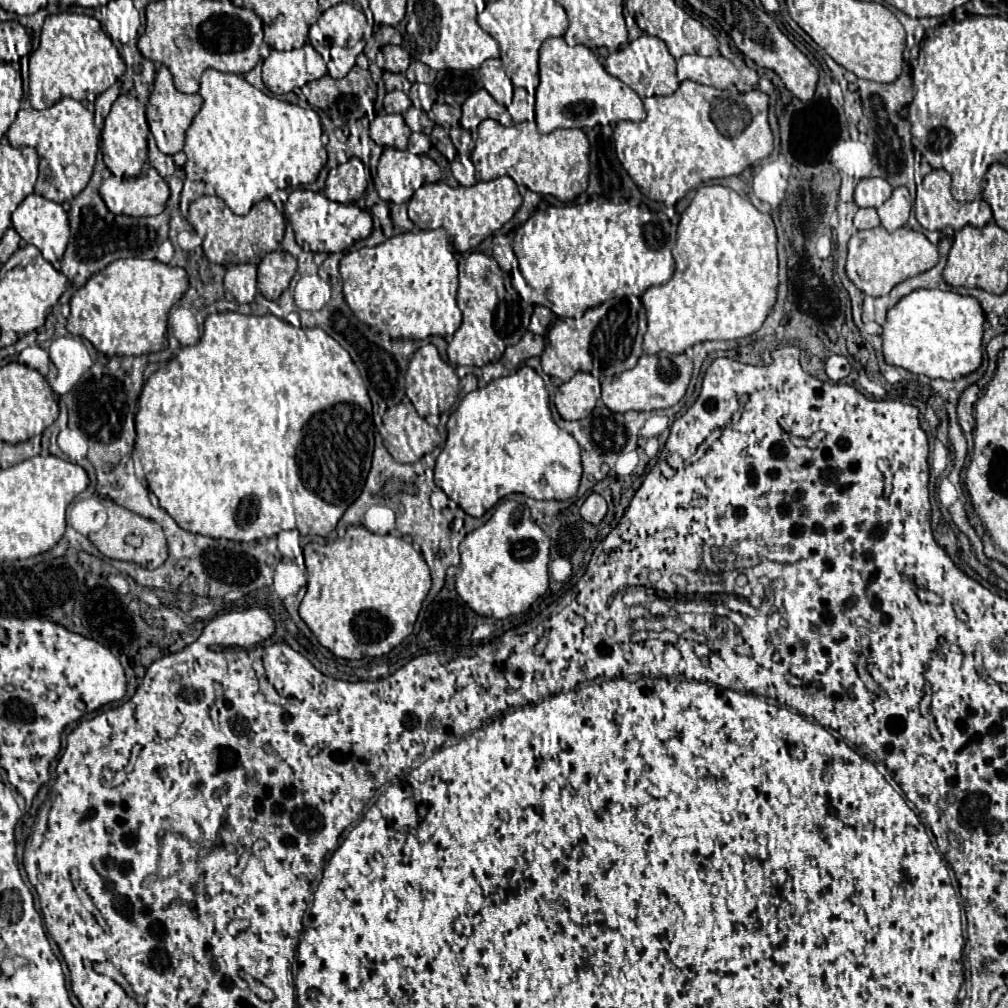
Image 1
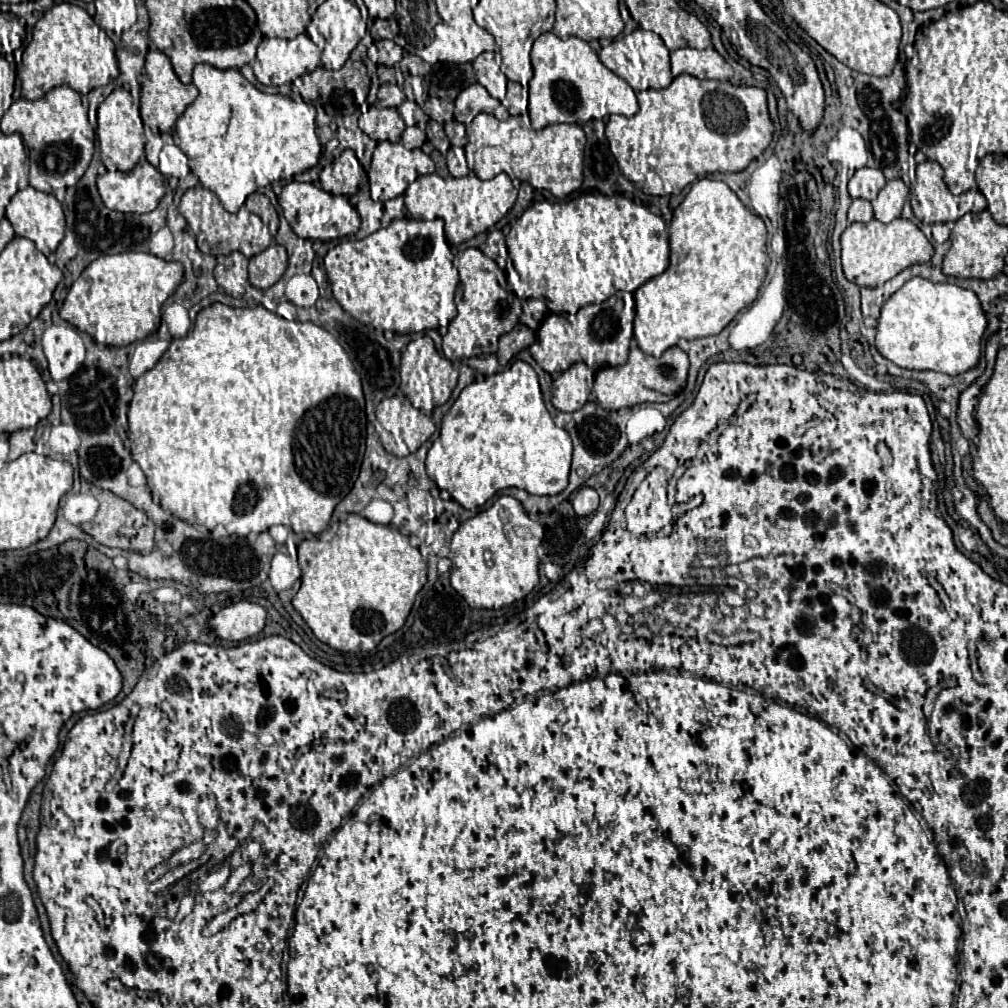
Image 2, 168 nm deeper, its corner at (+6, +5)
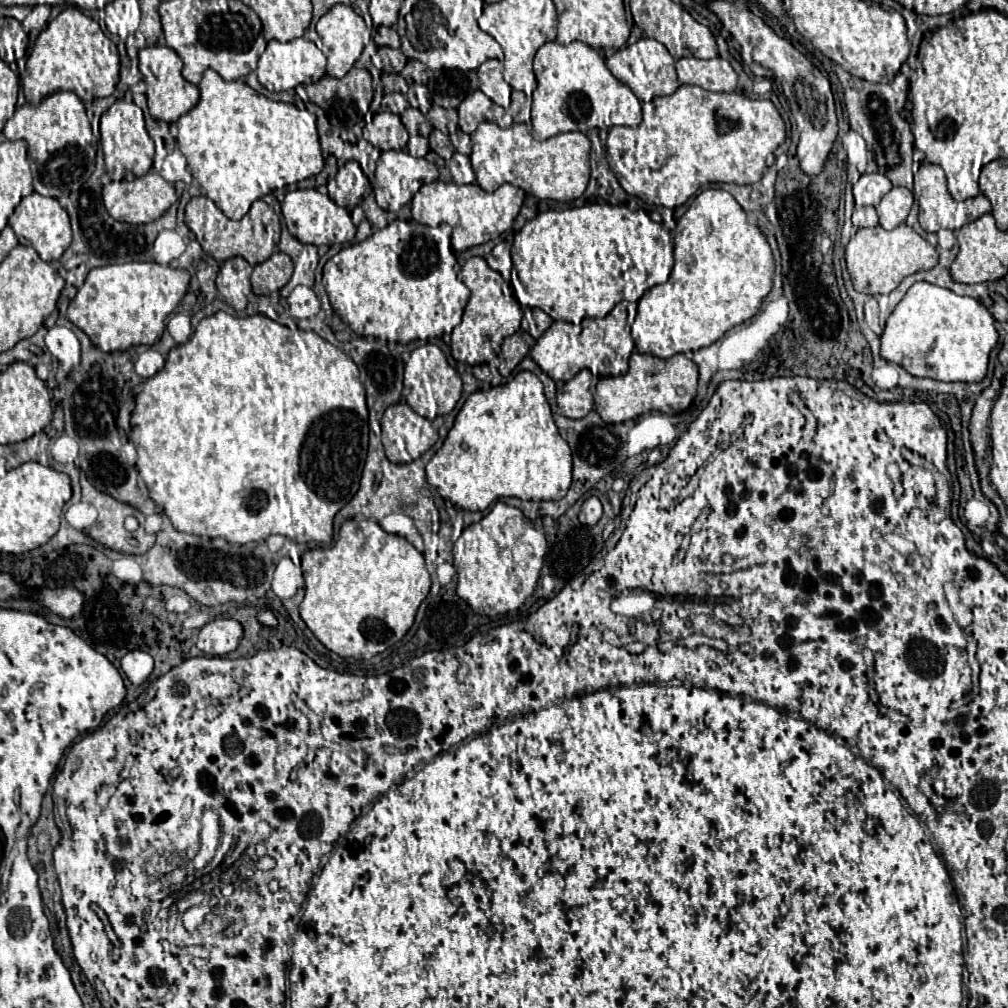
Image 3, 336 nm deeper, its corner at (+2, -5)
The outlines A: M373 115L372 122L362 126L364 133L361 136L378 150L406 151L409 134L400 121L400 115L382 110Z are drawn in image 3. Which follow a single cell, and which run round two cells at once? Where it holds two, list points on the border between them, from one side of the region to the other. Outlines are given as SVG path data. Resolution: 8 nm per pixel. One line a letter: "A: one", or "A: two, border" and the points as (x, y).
A: one

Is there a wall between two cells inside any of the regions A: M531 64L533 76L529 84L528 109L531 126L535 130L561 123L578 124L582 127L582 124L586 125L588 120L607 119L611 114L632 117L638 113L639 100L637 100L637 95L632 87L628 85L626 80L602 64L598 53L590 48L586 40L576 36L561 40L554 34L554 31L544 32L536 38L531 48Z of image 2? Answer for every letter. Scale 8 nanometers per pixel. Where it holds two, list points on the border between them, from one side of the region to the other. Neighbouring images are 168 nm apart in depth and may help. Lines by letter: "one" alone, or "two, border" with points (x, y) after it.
A: one

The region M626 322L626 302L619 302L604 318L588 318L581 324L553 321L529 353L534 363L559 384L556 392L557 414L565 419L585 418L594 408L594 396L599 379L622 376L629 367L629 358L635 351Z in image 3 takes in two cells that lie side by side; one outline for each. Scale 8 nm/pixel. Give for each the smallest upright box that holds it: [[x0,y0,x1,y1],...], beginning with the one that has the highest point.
[[529,302,635,384],[556,370,599,419]]

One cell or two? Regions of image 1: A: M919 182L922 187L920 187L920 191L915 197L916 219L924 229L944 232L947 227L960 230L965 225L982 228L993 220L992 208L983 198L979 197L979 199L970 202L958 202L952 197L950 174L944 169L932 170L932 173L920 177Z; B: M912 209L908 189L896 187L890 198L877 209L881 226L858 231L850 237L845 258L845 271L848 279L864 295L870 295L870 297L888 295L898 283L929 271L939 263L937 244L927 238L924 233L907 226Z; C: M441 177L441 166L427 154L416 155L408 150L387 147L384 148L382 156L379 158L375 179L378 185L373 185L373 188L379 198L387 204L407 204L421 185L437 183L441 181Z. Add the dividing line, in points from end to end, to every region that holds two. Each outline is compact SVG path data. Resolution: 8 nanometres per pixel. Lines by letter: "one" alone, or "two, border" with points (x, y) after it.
A: one
B: two, border (881, 226), (890, 232), (900, 226), (906, 226)
C: one

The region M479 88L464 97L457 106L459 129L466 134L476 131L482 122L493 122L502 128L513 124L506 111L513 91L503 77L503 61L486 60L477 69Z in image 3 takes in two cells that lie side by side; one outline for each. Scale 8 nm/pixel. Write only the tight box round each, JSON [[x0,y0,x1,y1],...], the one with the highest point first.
[[477,60,513,109],[457,89,513,134]]

